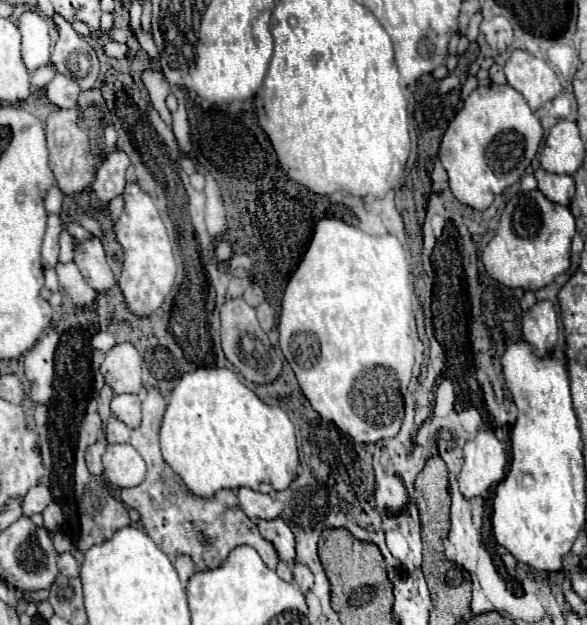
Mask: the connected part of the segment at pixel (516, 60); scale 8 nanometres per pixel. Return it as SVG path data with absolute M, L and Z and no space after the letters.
M515 49L505 63L507 83L517 89L531 109L543 107L561 93L561 83L555 71L539 57L525 49Z

